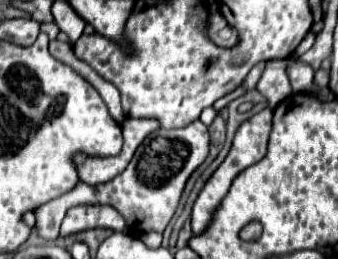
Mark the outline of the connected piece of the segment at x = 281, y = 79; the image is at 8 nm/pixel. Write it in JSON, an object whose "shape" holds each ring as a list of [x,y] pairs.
{"shape":[[[285,60],[267,62],[265,72],[257,84],[257,90],[267,98],[267,106],[271,110],[291,94],[289,78],[285,74]]]}

